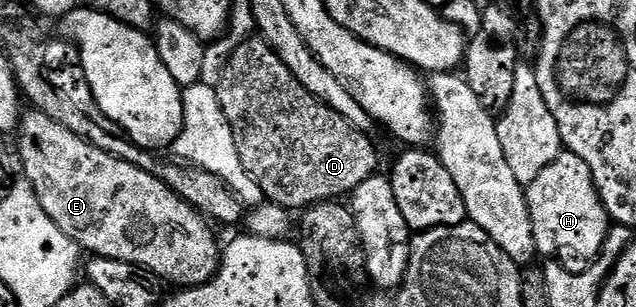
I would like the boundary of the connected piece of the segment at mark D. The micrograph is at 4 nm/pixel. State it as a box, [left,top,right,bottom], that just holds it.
[215,36,380,212]

